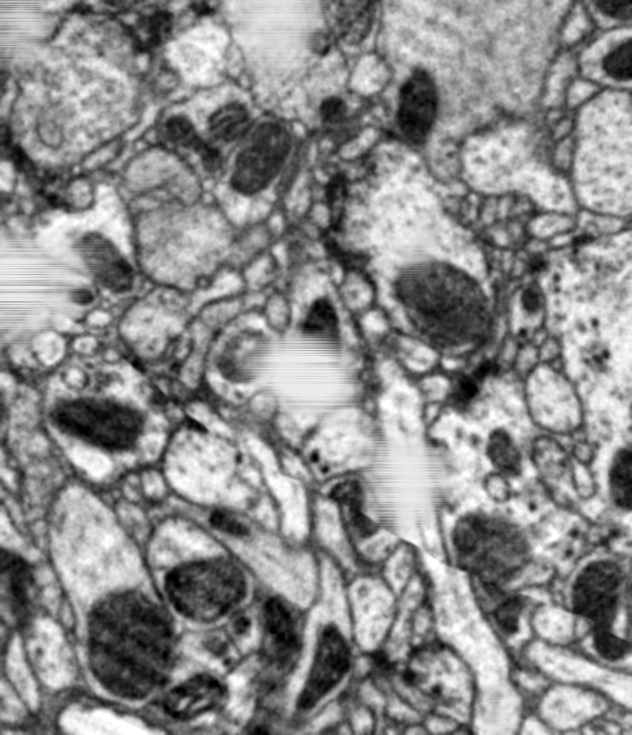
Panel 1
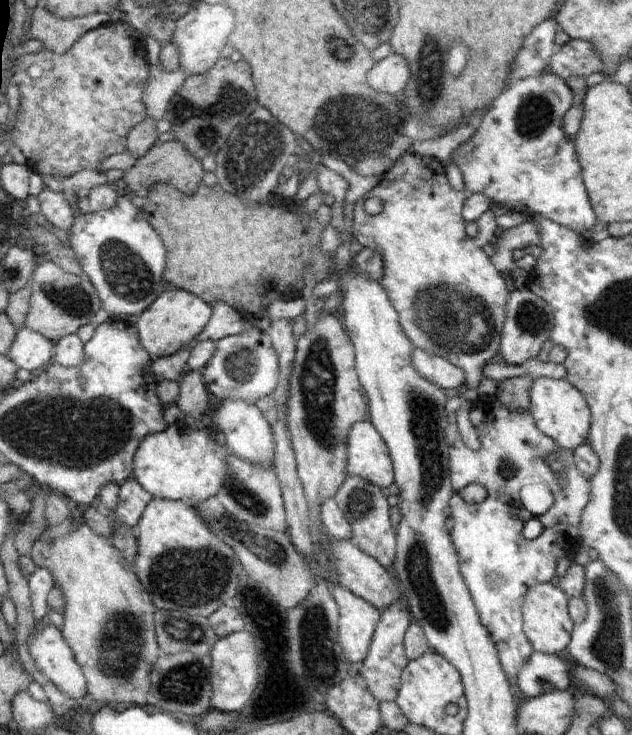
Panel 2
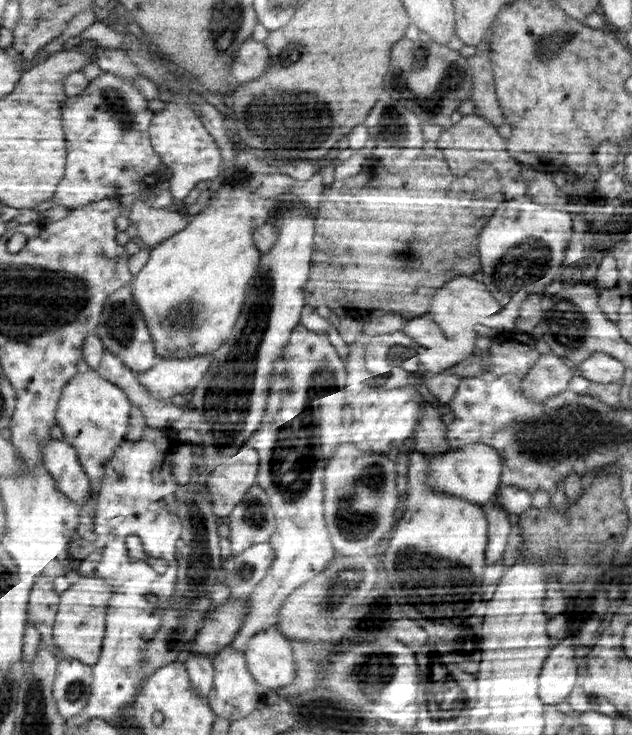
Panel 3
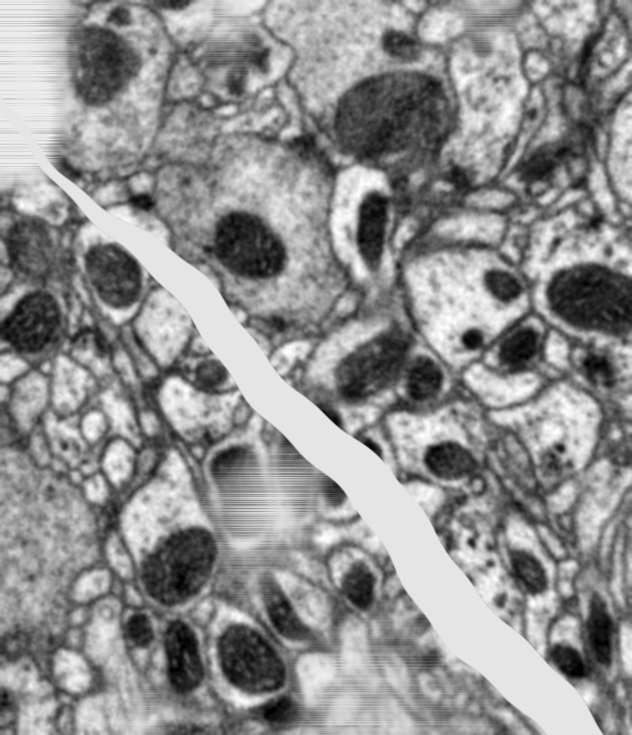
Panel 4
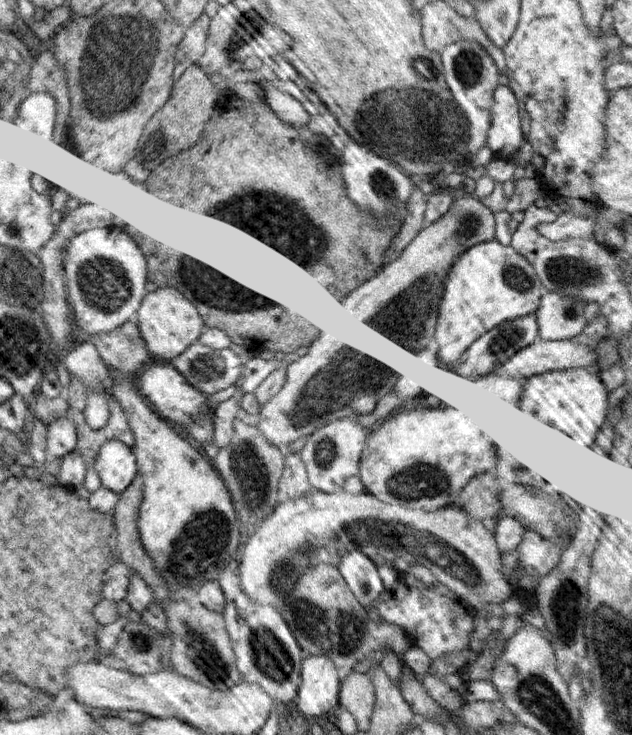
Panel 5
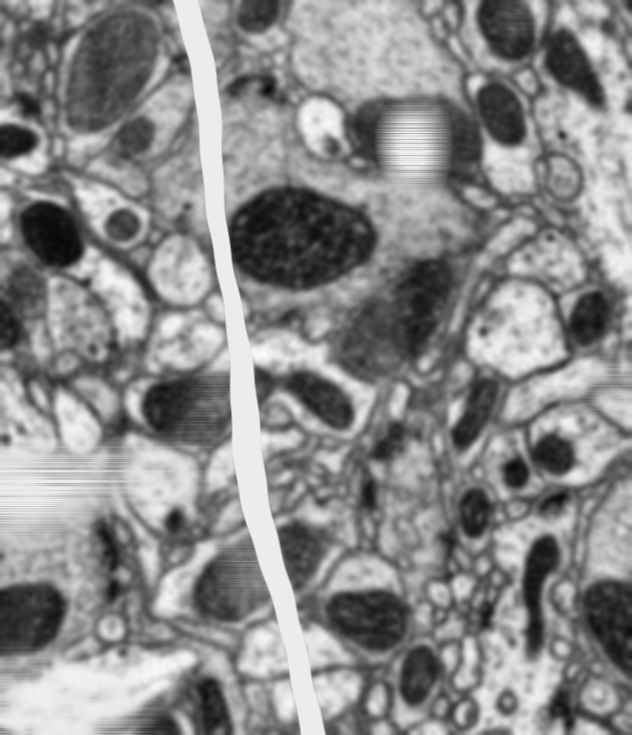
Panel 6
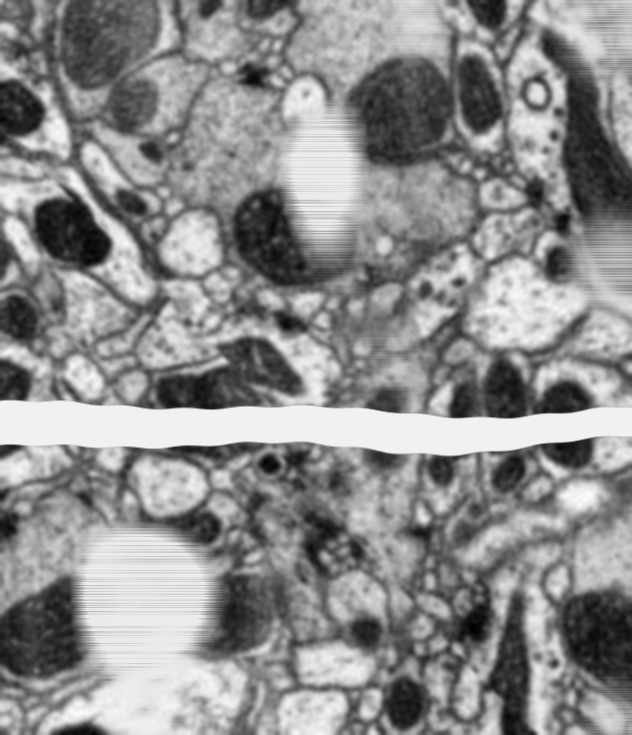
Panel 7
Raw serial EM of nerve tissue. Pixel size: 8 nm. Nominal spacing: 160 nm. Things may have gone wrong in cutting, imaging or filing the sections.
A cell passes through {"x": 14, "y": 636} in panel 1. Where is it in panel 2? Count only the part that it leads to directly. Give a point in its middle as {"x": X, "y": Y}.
{"x": 28, "y": 715}

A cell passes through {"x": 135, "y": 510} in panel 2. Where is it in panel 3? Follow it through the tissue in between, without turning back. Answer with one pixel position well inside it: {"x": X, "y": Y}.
{"x": 498, "y": 528}

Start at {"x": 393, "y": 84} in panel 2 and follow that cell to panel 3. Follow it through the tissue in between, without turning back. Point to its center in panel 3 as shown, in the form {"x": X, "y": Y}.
{"x": 250, "y": 61}

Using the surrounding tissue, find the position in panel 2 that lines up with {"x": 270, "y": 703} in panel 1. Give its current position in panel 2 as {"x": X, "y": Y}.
{"x": 256, "y": 698}

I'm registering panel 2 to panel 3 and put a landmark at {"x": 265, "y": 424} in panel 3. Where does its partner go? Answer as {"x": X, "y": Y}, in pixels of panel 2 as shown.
{"x": 376, "y": 420}

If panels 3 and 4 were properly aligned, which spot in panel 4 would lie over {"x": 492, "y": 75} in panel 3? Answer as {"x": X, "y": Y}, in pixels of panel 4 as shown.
{"x": 165, "y": 79}

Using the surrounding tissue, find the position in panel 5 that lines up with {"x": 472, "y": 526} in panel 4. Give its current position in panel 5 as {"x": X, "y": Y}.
{"x": 426, "y": 553}

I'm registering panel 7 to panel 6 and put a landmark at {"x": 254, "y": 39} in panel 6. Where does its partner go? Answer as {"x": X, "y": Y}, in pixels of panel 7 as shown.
{"x": 243, "y": 37}

